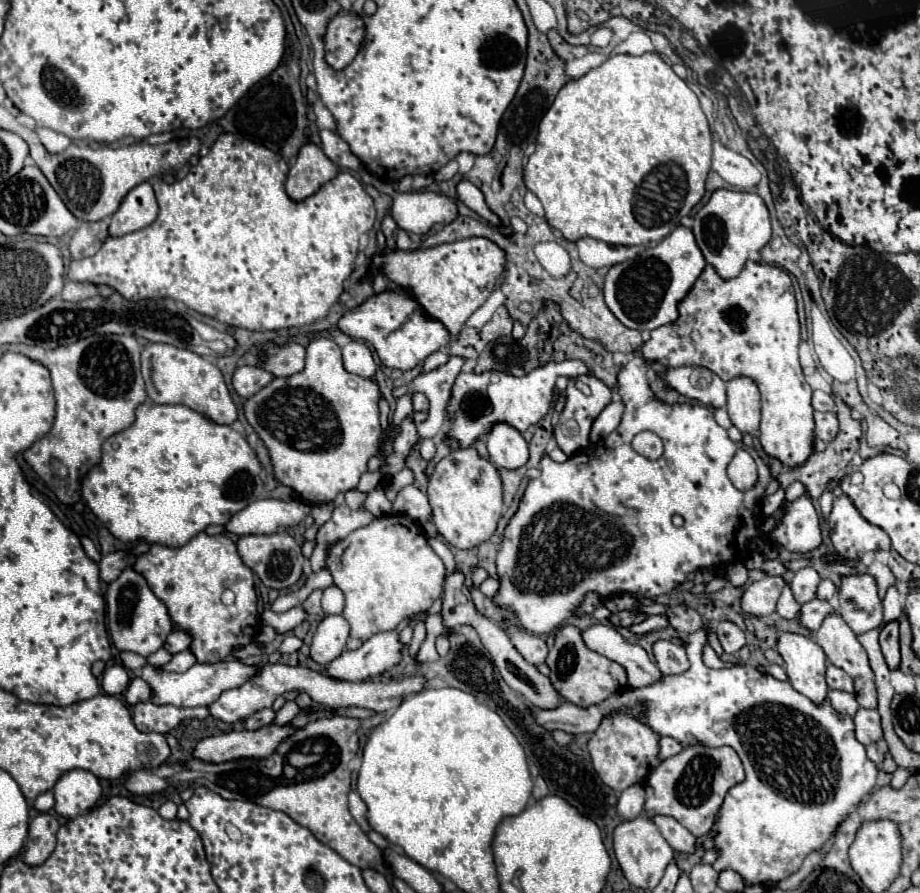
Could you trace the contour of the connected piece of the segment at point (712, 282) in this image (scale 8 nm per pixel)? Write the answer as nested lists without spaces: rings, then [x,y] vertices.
[[[747,261],[743,271],[729,281],[723,281],[711,265],[695,281],[691,293],[685,301],[679,303],[679,319],[675,323],[663,325],[651,331],[651,339],[643,345],[643,357],[647,361],[657,361],[665,367],[685,367],[685,365],[699,365],[707,367],[717,373],[723,381],[729,377],[749,377],[757,383],[761,391],[761,447],[763,451],[781,461],[785,467],[799,467],[811,453],[815,453],[815,421],[813,421],[813,407],[811,395],[813,389],[807,385],[801,365],[799,365],[799,319],[797,319],[797,305],[793,295],[793,283],[787,271],[767,265],[767,263],[753,263]]]

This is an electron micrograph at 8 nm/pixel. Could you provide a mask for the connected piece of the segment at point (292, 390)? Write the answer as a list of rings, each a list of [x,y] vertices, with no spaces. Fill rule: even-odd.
[[[319,337],[307,345],[305,369],[297,375],[285,379],[273,379],[253,397],[243,403],[245,419],[261,437],[261,441],[269,449],[269,457],[273,463],[275,481],[291,487],[295,497],[303,499],[309,505],[329,503],[337,493],[355,489],[359,477],[367,473],[367,461],[377,451],[377,441],[381,435],[379,425],[379,387],[375,381],[351,375],[343,369],[341,349],[335,341]]]

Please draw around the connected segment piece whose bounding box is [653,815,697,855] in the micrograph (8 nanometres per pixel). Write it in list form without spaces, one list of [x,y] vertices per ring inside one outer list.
[[[657,815],[655,819],[655,825],[659,827],[661,835],[665,837],[665,841],[679,853],[685,853],[685,855],[693,855],[695,853],[695,847],[697,847],[697,837],[685,829],[683,825],[679,825],[673,817],[661,817]]]

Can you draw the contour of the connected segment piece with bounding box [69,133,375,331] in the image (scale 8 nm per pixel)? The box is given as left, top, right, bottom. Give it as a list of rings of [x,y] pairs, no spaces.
[[[225,133],[215,141],[209,155],[201,157],[199,163],[195,167],[191,167],[191,171],[187,173],[185,179],[175,181],[173,185],[167,185],[159,179],[151,181],[153,187],[155,187],[157,203],[159,203],[159,217],[155,219],[155,223],[151,223],[149,227],[139,229],[135,233],[117,237],[117,239],[107,237],[107,241],[97,251],[97,255],[93,255],[89,259],[81,259],[81,261],[71,261],[69,279],[73,279],[73,281],[91,281],[95,285],[109,285],[111,289],[115,289],[117,293],[121,293],[129,301],[171,297],[175,301],[185,303],[189,309],[199,311],[201,315],[213,317],[213,319],[217,319],[221,323],[227,323],[231,327],[243,327],[243,329],[251,329],[251,331],[277,331],[277,329],[283,329],[283,327],[303,327],[303,325],[315,323],[317,319],[323,319],[329,313],[329,307],[333,303],[337,303],[339,295],[343,293],[343,281],[353,271],[353,261],[357,257],[359,237],[373,227],[375,205],[373,205],[373,199],[365,193],[363,185],[347,171],[341,171],[333,181],[325,183],[323,189],[317,195],[305,199],[303,203],[293,203],[285,193],[287,171],[289,171],[289,167],[287,167],[285,159],[279,153],[275,153],[275,151],[263,147],[263,145],[257,145],[249,139],[243,139],[239,135]]]

